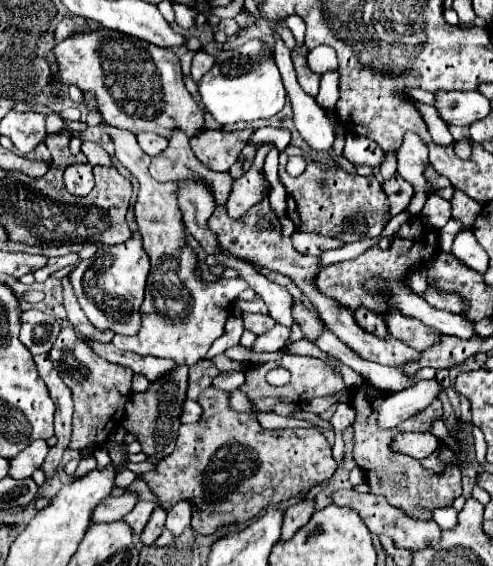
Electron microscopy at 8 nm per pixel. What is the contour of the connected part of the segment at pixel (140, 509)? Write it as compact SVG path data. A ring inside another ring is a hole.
M138 502L138 504L134 506L134 510L132 510L124 520L130 524L130 528L132 528L136 534L140 534L140 532L144 530L146 522L150 520L150 514L152 514L154 508L156 508L154 502Z

